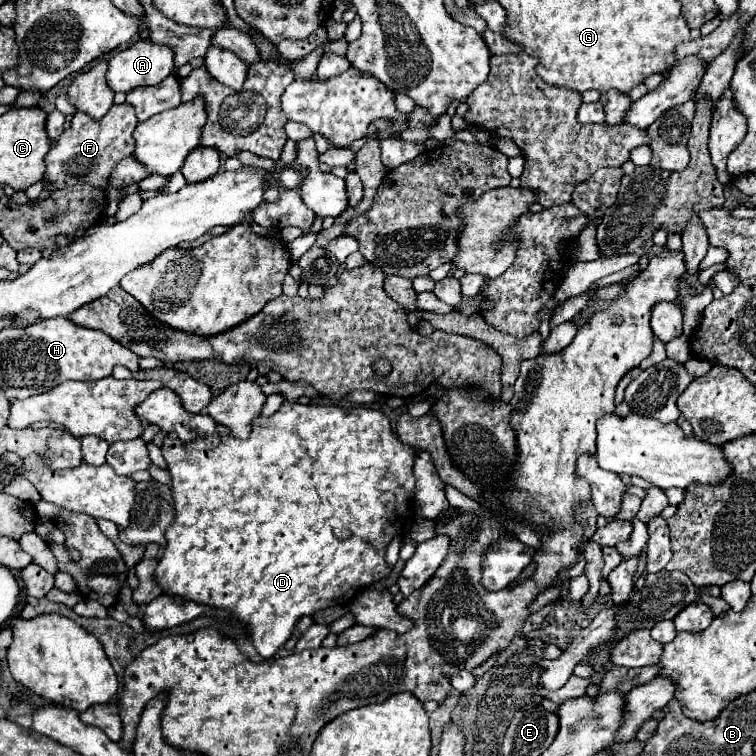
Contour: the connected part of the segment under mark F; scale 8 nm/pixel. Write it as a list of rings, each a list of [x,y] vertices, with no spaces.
[[[113,104],[109,112],[101,120],[91,120],[85,112],[75,112],[71,126],[63,132],[63,136],[57,140],[55,148],[51,148],[45,156],[47,172],[43,182],[53,182],[55,188],[67,188],[79,184],[91,184],[95,188],[107,188],[109,174],[113,168],[133,154],[135,150],[135,138],[133,130],[137,126],[135,108],[131,104]]]

